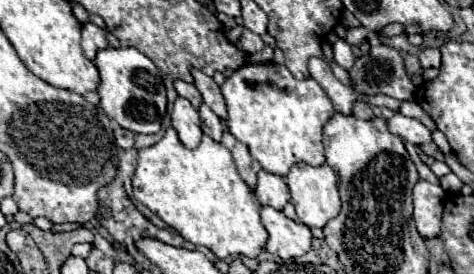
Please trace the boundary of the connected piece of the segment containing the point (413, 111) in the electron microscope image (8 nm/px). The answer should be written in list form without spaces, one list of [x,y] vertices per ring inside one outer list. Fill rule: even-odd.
[[[402,102],[402,104],[400,104],[400,112],[402,112],[404,116],[408,116],[408,118],[416,118],[416,120],[420,120],[430,132],[436,130],[434,120],[420,108],[418,102]]]

